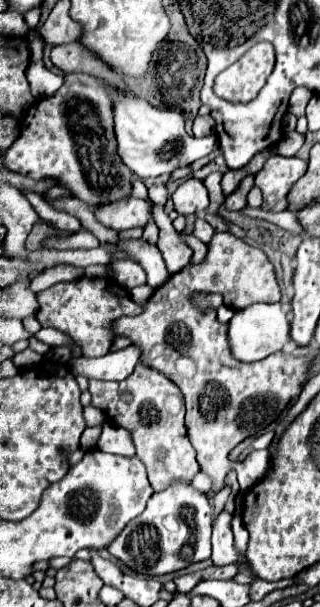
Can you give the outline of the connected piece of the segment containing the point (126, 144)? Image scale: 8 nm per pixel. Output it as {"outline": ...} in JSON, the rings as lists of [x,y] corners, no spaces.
{"outline":[[[106,84],[106,88],[108,88],[108,96],[112,96],[114,134],[118,140],[118,154],[120,154],[122,162],[132,170],[134,176],[154,178],[160,174],[170,174],[172,170],[184,168],[190,162],[194,162],[218,148],[216,134],[202,136],[202,138],[188,136],[184,130],[184,118],[178,112],[158,110],[128,90],[114,90],[108,84]]]}

